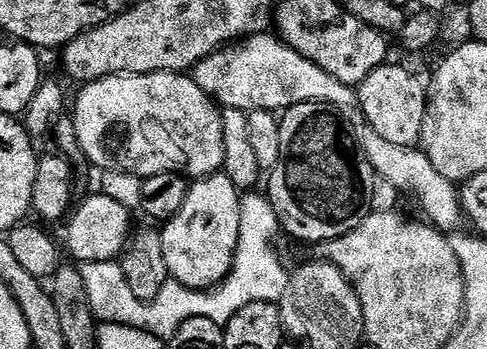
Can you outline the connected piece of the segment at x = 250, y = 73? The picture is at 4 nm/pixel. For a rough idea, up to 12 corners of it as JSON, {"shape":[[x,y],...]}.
{"shape":[[274,34],[195,64],[216,104],[279,113],[330,105],[384,184],[428,220],[464,226],[456,184],[418,146],[385,141],[356,88]]}

